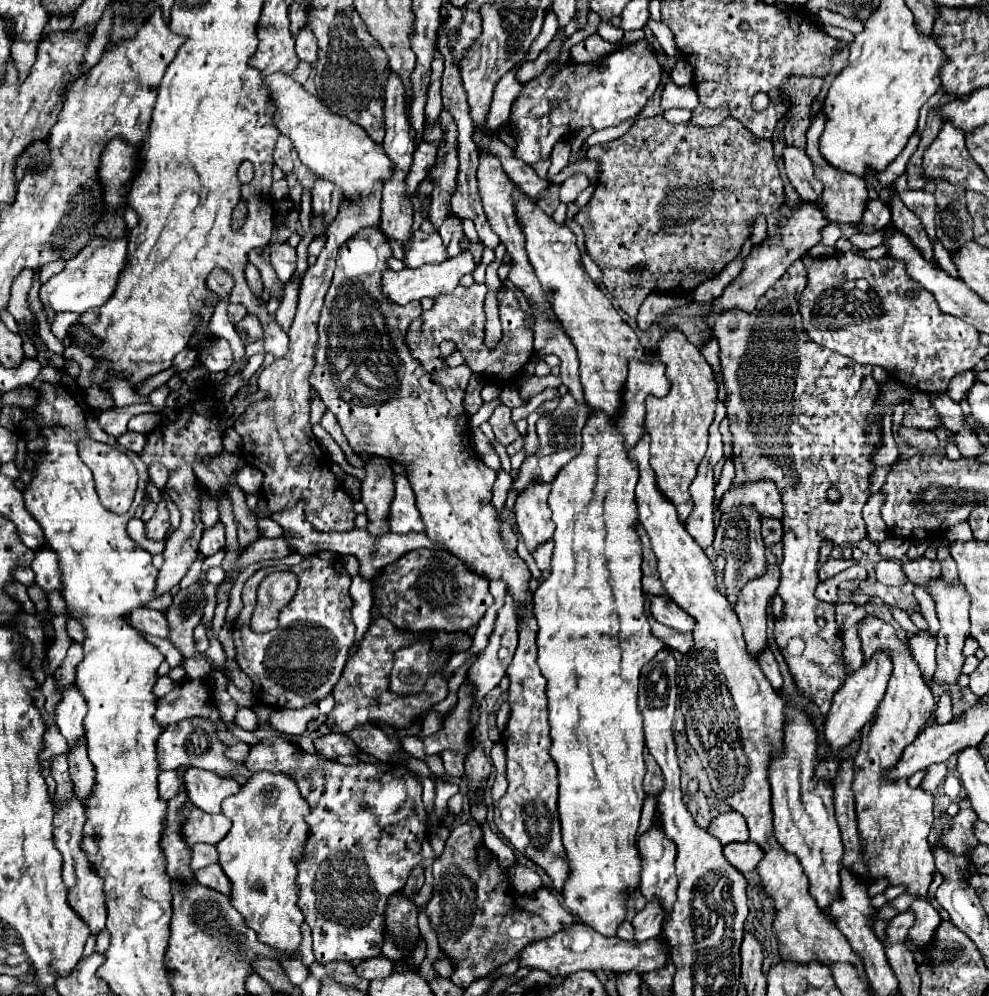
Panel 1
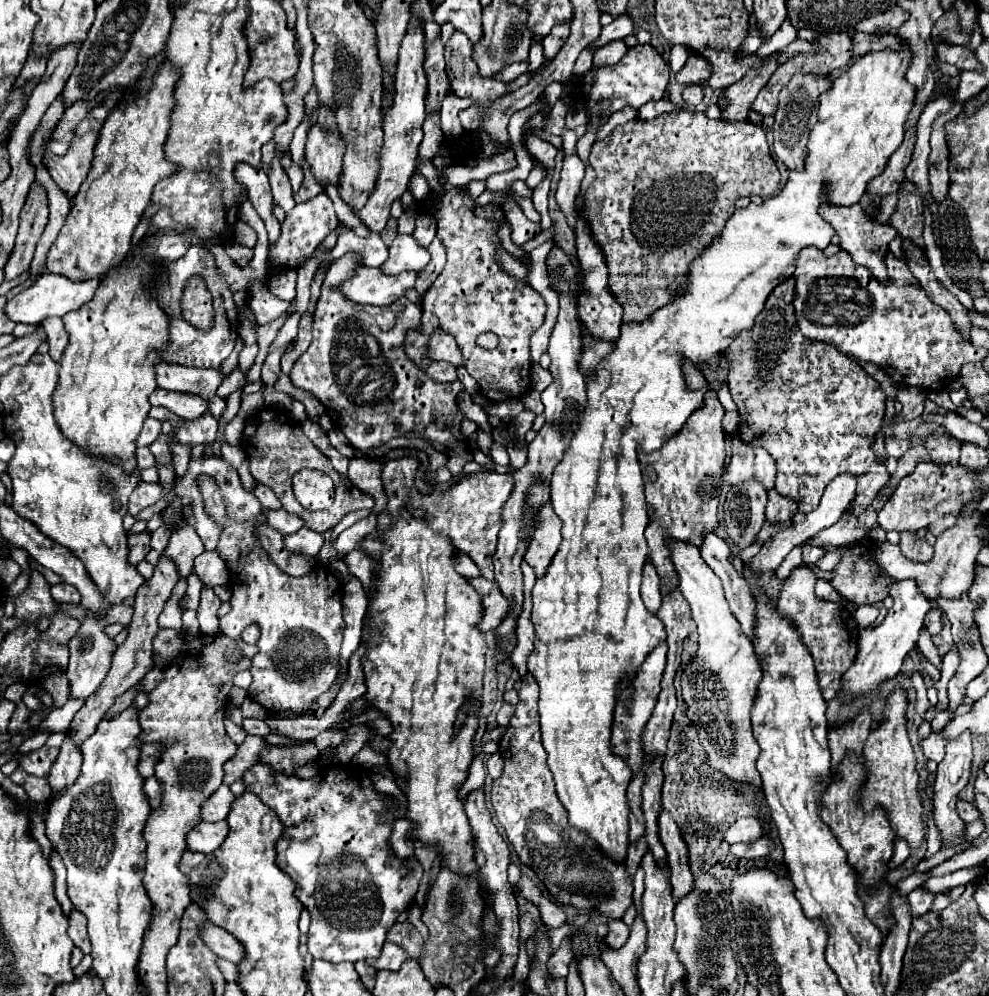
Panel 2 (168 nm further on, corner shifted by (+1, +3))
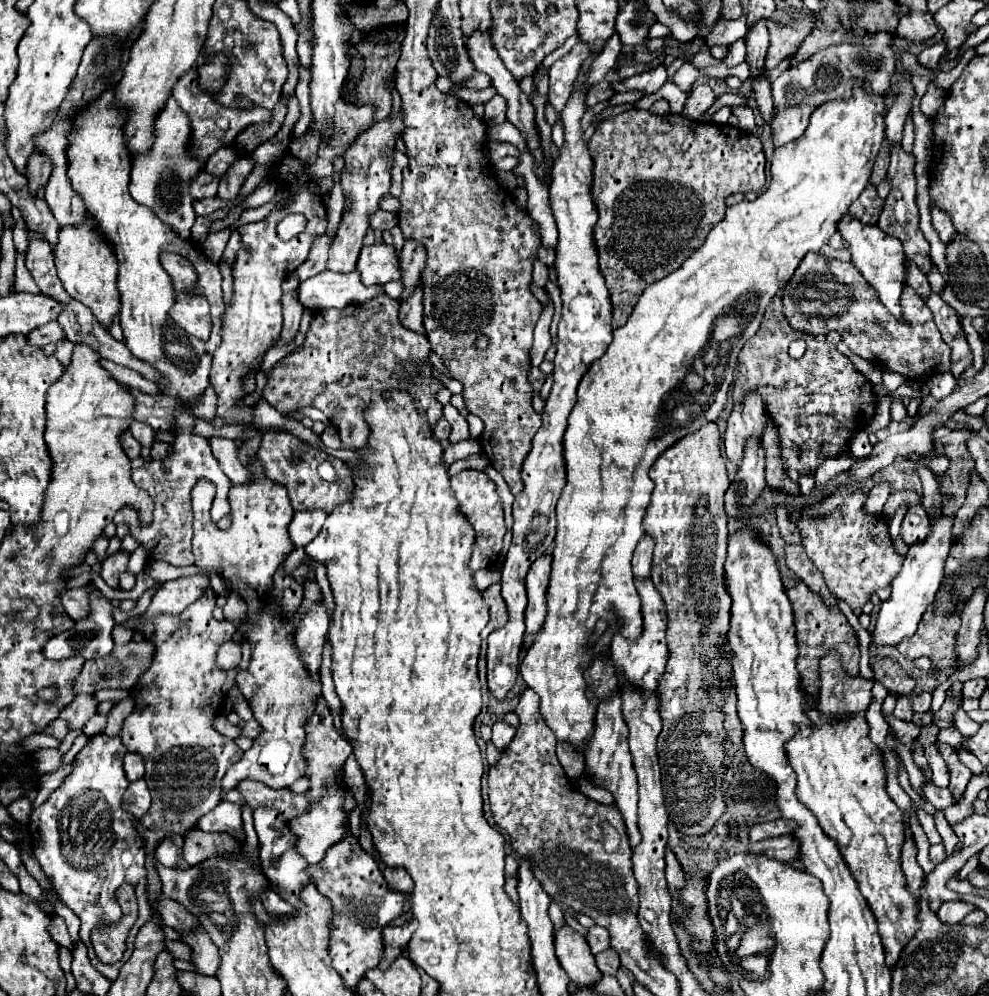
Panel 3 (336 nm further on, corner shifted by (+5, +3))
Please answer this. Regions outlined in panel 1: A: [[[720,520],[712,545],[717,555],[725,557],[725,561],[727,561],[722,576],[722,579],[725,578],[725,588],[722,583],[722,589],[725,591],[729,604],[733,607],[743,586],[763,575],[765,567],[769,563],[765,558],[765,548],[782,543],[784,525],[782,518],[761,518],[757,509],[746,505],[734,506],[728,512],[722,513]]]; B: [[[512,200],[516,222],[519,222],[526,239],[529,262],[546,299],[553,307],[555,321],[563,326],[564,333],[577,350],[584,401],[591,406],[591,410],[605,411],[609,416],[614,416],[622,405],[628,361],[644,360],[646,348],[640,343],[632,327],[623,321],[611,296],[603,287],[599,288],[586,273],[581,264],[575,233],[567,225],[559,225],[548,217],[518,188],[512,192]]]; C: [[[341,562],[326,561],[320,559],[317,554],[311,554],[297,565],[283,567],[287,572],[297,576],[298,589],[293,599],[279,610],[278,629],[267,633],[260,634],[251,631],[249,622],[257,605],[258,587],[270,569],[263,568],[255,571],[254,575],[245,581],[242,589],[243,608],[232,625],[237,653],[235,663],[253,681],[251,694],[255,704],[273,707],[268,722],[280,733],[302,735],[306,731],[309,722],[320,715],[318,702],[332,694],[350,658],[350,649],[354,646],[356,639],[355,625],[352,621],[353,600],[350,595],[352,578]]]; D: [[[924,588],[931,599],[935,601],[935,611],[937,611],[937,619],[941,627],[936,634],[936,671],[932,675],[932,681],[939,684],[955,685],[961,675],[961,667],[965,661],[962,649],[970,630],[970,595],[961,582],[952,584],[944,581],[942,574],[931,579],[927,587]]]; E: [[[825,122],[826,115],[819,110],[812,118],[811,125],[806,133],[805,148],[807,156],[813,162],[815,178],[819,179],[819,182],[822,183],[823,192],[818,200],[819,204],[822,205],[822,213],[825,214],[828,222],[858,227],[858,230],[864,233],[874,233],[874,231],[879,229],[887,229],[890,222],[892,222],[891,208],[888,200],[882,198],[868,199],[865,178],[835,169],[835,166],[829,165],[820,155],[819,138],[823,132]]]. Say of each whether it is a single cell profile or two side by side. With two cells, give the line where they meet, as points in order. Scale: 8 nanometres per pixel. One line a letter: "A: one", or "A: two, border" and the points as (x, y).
A: two, border (762, 518), (760, 534), (766, 546)
B: one
C: two, border (317, 703), (313, 702), (293, 709), (277, 707), (273, 710)
D: one
E: two, border (868, 199), (864, 203), (864, 210), (858, 227)

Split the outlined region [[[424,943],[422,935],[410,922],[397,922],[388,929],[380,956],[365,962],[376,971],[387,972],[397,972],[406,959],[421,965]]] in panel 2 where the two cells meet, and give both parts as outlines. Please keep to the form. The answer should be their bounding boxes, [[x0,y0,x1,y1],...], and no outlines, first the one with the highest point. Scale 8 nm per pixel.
[[386,922,425,965],[366,944,407,972]]

